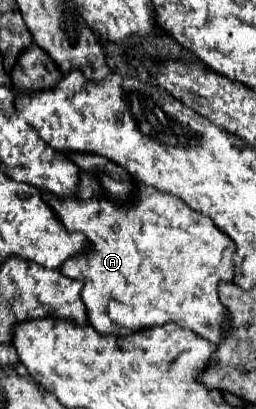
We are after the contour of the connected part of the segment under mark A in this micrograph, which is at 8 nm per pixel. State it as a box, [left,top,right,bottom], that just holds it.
[40,171,236,343]

